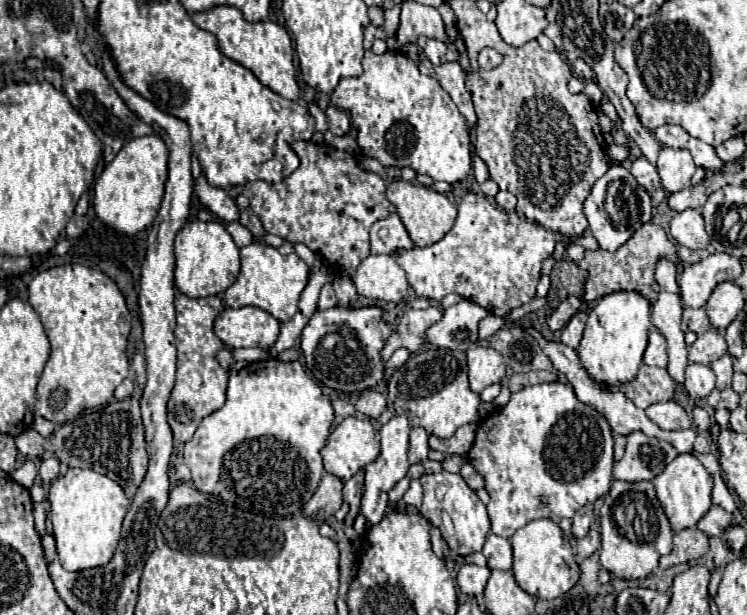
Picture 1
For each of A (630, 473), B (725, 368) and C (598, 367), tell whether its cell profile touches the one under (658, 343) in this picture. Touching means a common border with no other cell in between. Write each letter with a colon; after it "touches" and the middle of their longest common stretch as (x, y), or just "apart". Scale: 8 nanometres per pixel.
A: apart
B: apart
C: touches (646, 344)

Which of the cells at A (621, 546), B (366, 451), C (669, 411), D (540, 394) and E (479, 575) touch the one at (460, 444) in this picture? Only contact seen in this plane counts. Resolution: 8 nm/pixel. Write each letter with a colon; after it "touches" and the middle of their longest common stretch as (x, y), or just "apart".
A: apart
B: apart
C: apart
D: touches (473, 441)
E: apart

